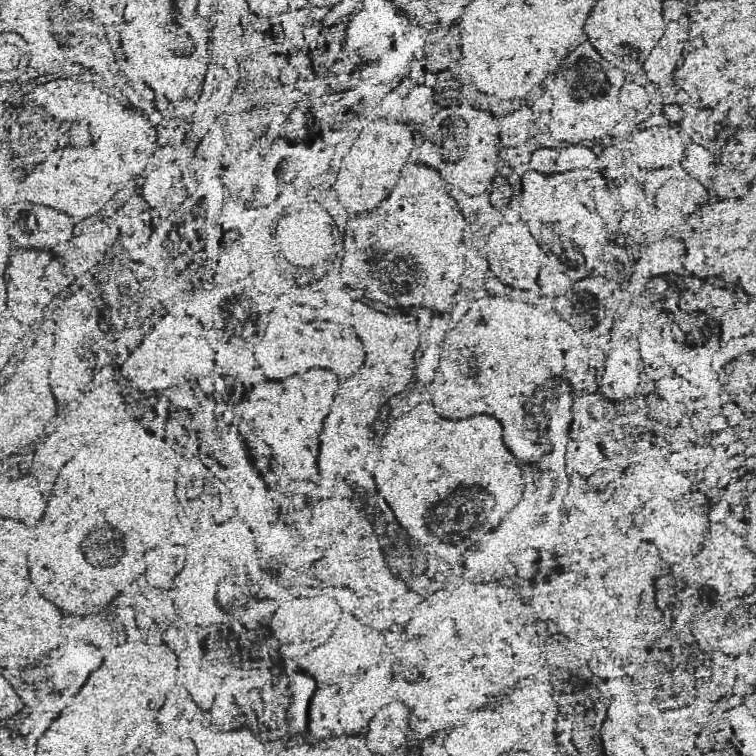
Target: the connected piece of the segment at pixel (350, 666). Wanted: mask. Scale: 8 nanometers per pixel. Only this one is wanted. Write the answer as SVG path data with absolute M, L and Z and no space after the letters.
M344 611L340 615L340 621L336 625L334 635L324 645L320 645L318 649L314 649L308 655L300 657L300 669L310 673L310 675L318 675L318 673L324 673L324 675L350 673L354 669L366 669L366 665L376 655L380 655L380 651L382 651L382 637L372 627L360 625L350 613Z

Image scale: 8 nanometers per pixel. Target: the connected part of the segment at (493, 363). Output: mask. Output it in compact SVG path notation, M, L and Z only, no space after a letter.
M484 297L470 305L468 315L448 331L440 347L440 365L430 385L432 405L446 419L462 419L476 413L496 417L512 455L518 461L536 461L552 451L554 439L568 439L574 397L578 397L584 387L588 365L590 357L582 349L570 323L560 319L554 311L544 313L528 303Z

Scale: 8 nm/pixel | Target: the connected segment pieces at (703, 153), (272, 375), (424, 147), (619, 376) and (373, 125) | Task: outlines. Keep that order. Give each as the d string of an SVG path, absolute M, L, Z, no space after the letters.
M690 143L688 149L684 151L684 157L682 157L682 169L692 175L696 181L700 181L704 187L710 185L710 181L718 175L718 169L716 169L716 157L702 145L696 145L696 143Z
M318 291L284 293L268 313L264 333L254 349L256 361L268 379L286 379L308 369L328 369L338 381L352 377L364 363L364 347L356 337L350 317L340 307L324 303Z
M460 105L452 109L440 109L432 117L432 125L424 133L424 143L418 149L418 161L434 169L450 187L458 189L462 195L478 197L496 177L500 151L498 119L470 105Z
M618 345L608 353L604 373L598 381L596 393L608 401L628 399L640 393L638 357L628 345Z
M372 119L364 131L354 139L350 151L346 153L338 181L336 195L342 207L350 213L364 213L376 209L396 187L400 171L408 163L414 149L414 139L404 123L394 123L392 119Z

